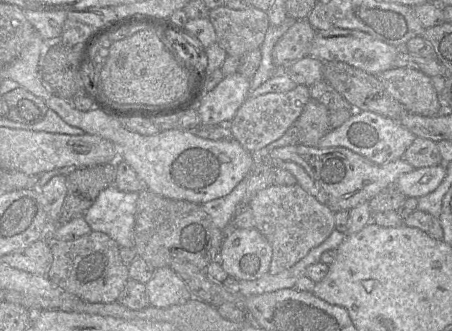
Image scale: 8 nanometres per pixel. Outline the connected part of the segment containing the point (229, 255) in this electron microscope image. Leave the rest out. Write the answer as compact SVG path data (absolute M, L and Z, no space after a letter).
M255 227L233 229L223 241L220 264L237 280L256 280L267 274L272 261L272 247Z

